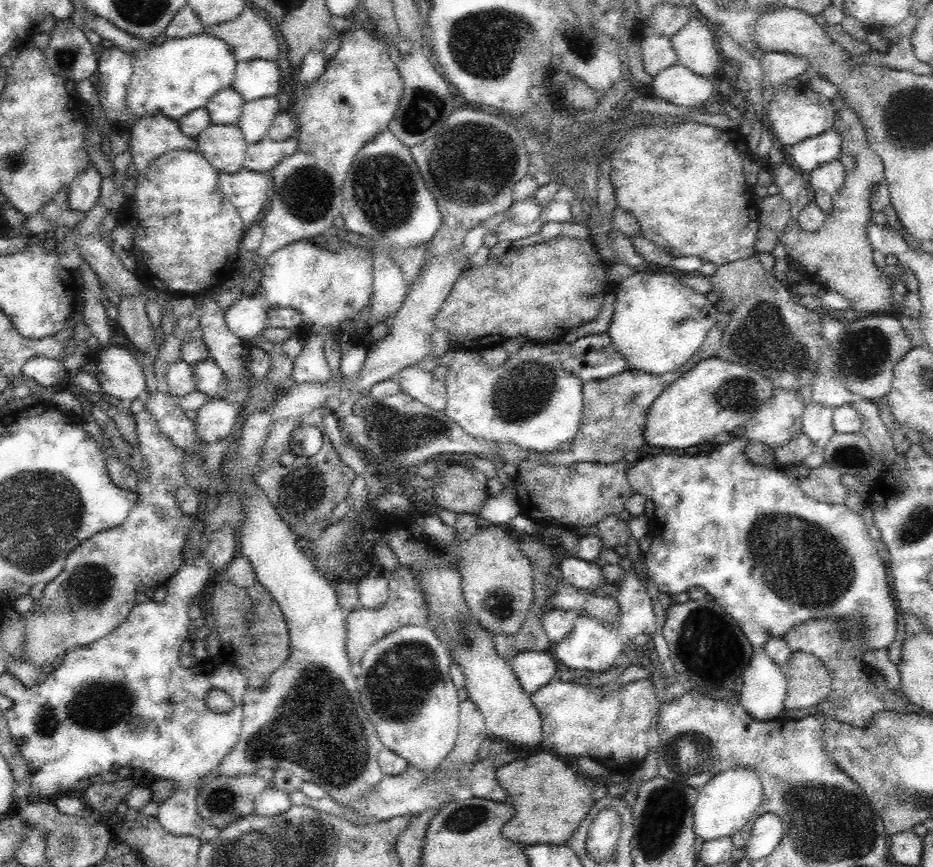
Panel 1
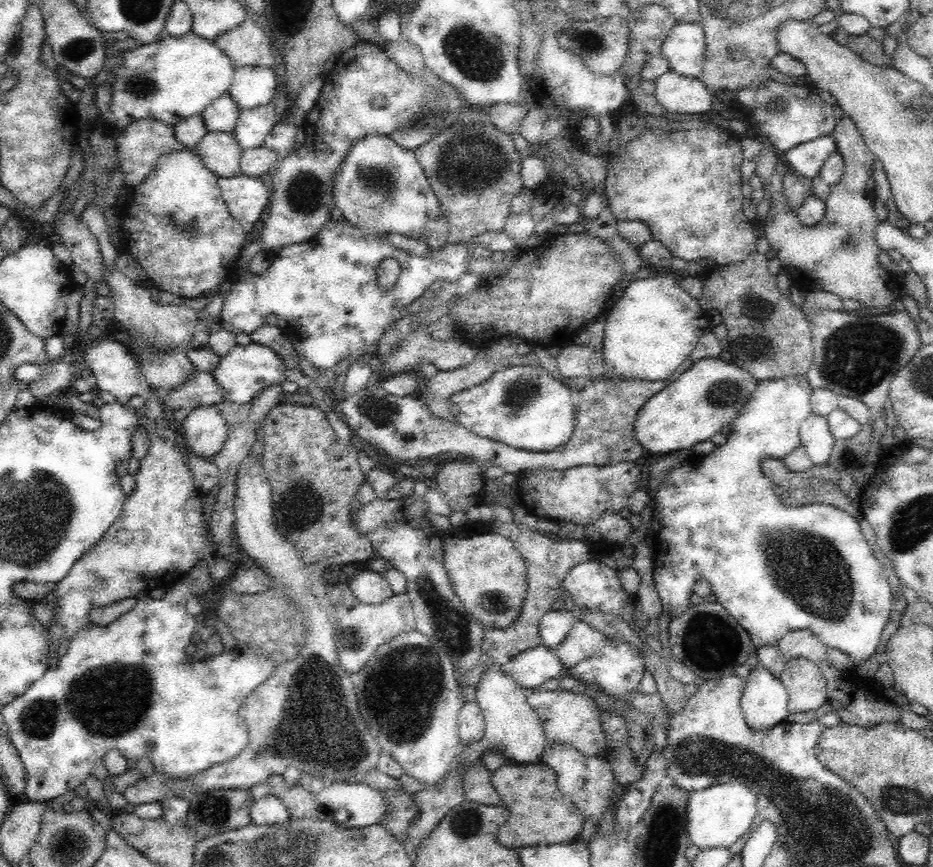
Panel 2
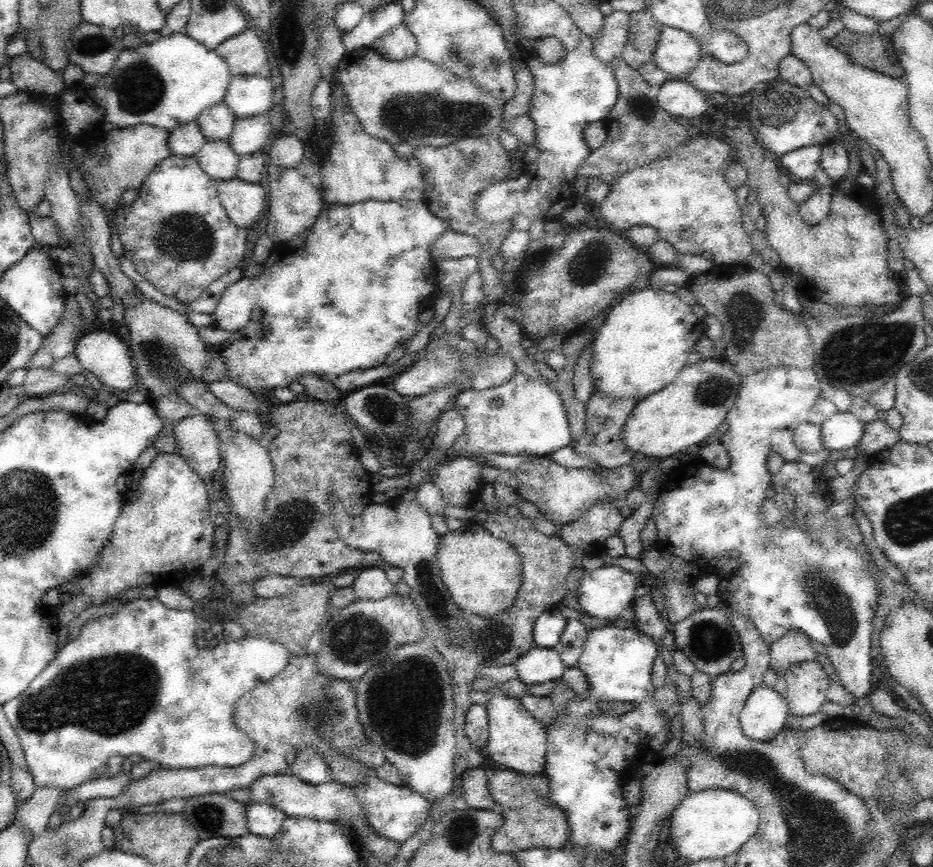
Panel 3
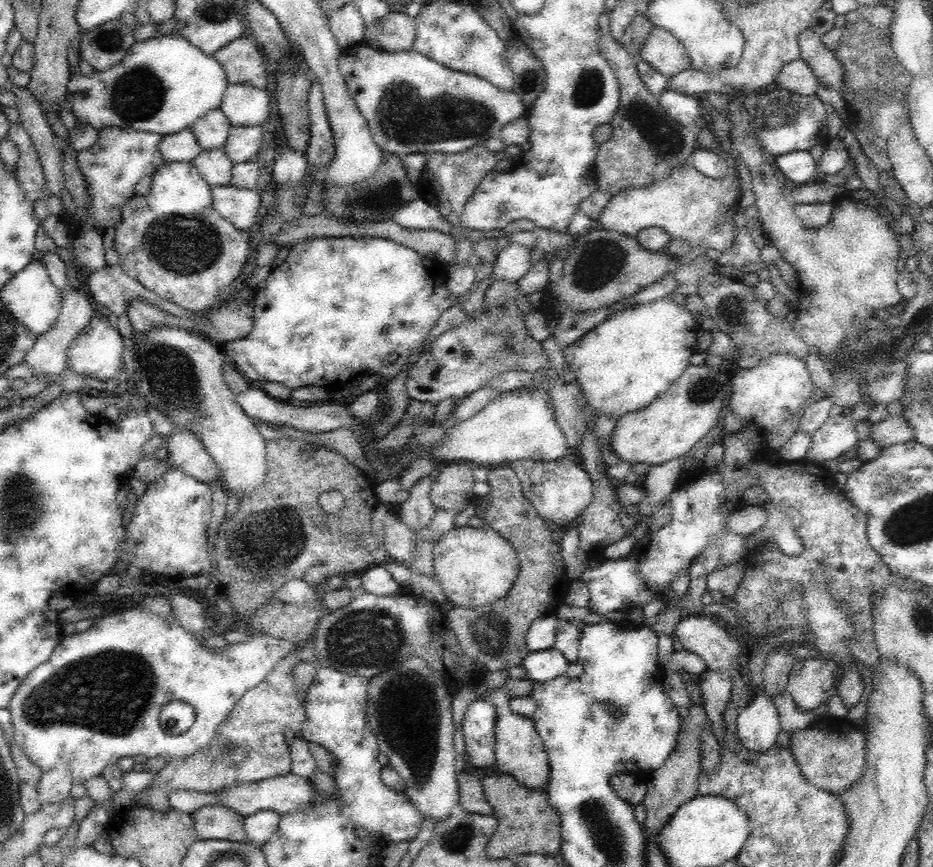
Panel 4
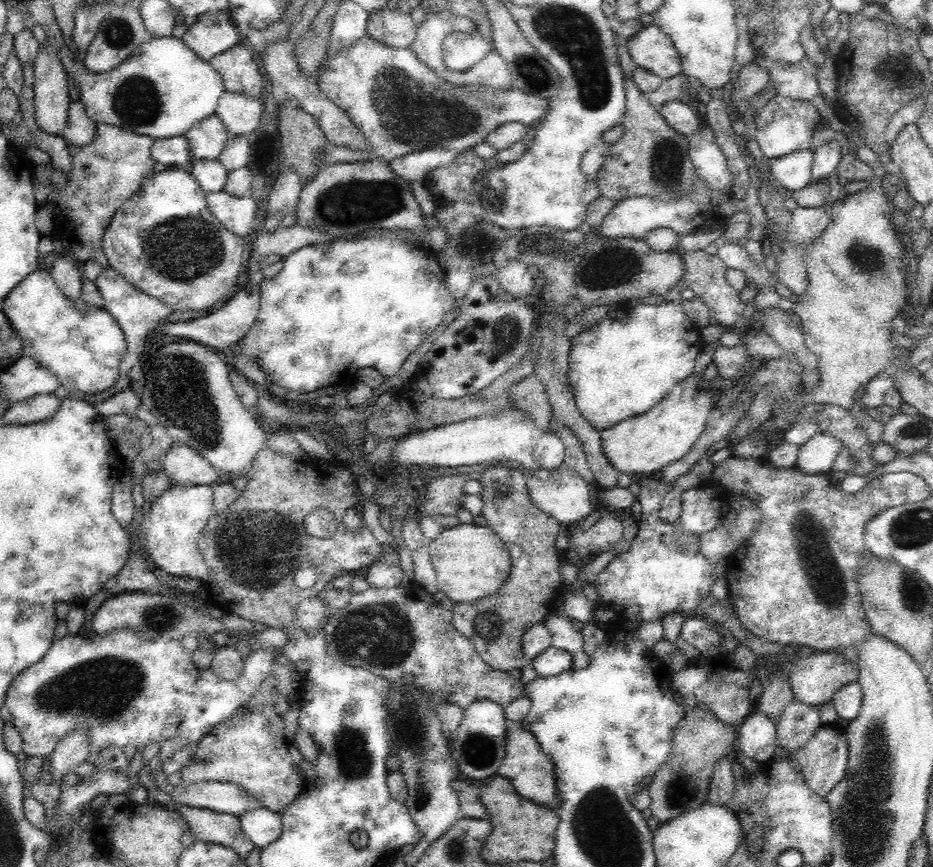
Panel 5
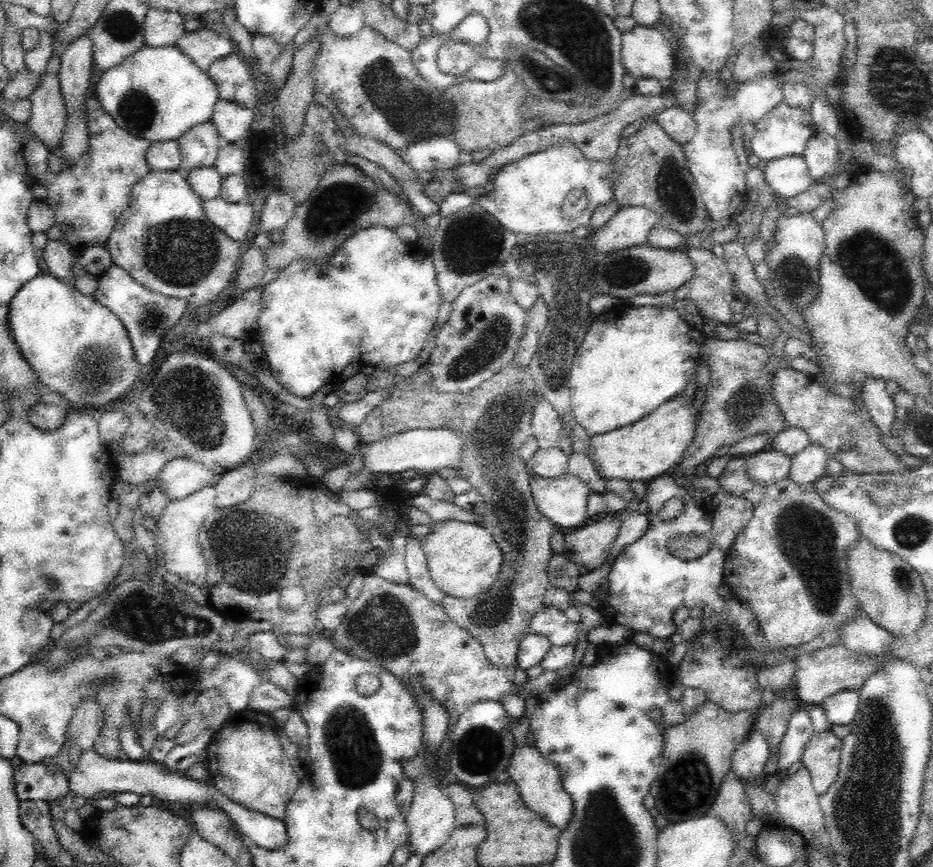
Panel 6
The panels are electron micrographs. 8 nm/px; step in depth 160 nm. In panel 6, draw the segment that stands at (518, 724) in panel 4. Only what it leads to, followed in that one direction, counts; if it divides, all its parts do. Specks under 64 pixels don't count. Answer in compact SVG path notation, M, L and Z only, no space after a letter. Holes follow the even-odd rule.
M531 742L515 748L506 771L509 774L509 780L516 783L522 800L531 811L534 811L540 818L544 818L550 824L554 824L560 830L568 828L574 814L572 797L564 790L556 766L540 754L540 751L536 750Z

